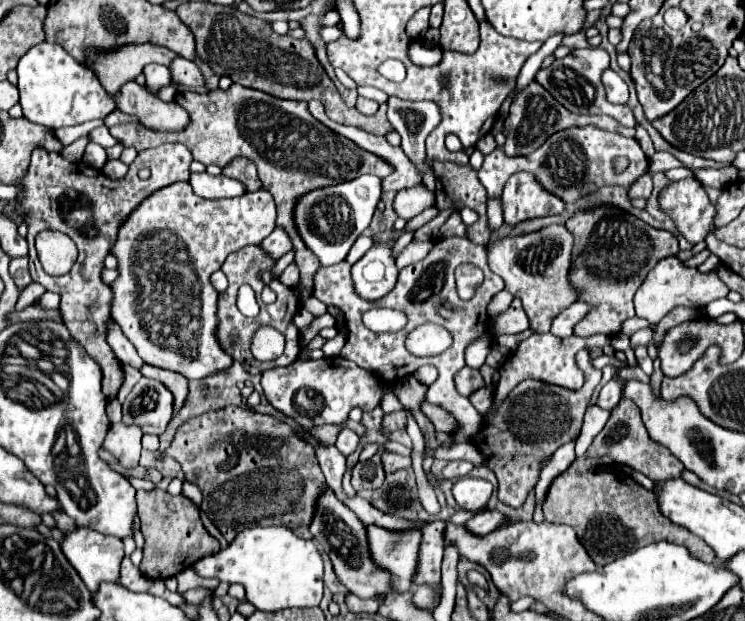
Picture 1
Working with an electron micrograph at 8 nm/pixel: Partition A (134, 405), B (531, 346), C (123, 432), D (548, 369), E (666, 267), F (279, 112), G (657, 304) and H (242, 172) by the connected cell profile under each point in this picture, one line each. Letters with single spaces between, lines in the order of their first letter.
A
B D
C
E G
F
H

